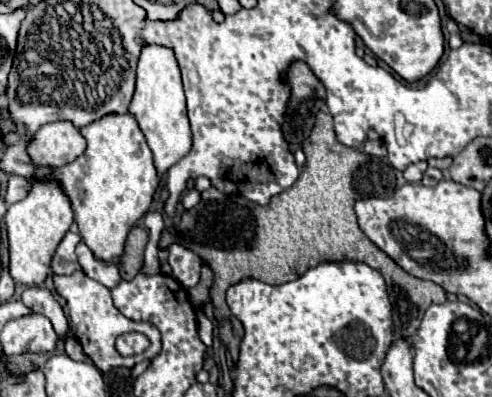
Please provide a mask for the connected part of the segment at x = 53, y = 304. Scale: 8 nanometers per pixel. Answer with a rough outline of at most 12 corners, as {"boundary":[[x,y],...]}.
{"boundary":[[42,286],[26,288],[22,302],[52,322],[64,338],[68,330],[58,300]]}

